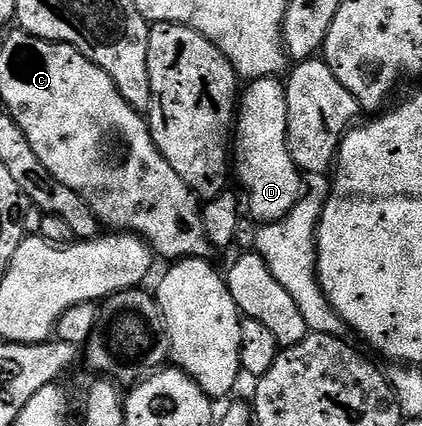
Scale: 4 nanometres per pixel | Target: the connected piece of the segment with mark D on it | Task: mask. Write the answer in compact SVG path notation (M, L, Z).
M277 77L253 80L245 92L243 89L237 105L232 164L244 190L245 211L260 224L288 215L303 193L303 175L289 152L284 85Z

